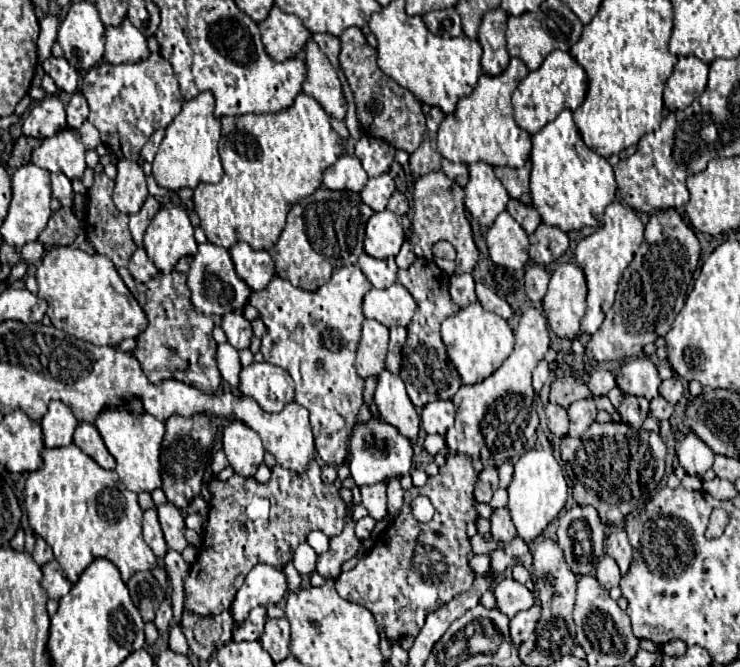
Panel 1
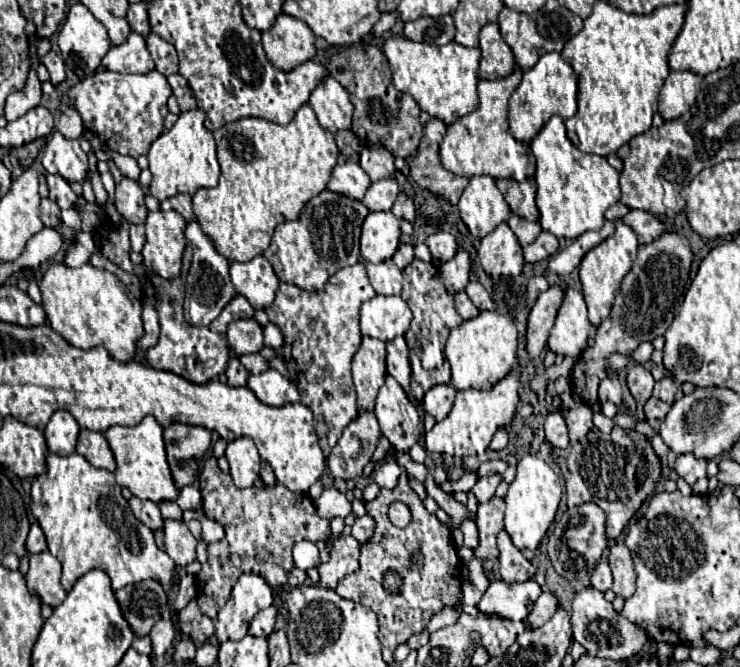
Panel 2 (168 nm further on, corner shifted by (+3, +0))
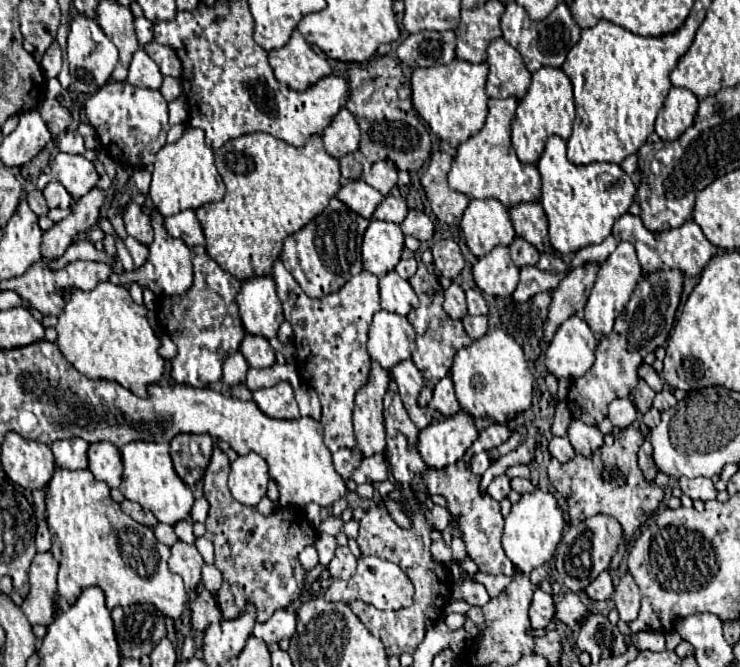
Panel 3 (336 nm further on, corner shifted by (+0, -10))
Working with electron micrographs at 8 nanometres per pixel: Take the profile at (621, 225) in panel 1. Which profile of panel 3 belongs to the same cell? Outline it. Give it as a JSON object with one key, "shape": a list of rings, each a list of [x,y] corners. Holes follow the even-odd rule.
{"shape":[[[620,242],[618,248],[600,266],[596,284],[590,292],[586,308],[584,308],[584,320],[588,322],[592,332],[608,334],[612,330],[614,320],[626,308],[626,304],[628,304],[628,300],[630,300],[630,296],[632,296],[632,292],[634,292],[640,278],[642,278],[642,268],[640,268],[638,258],[634,254],[634,246],[630,246],[630,242]]]}

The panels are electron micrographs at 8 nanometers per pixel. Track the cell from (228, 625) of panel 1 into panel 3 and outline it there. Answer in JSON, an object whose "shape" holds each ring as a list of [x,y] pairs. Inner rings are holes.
{"shape":[[[200,590],[194,602],[190,604],[192,610],[192,626],[196,630],[206,630],[212,622],[222,620],[222,612],[216,606],[216,596],[208,590]]]}

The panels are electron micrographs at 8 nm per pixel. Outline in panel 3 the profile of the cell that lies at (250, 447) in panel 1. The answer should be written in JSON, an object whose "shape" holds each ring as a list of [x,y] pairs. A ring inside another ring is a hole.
{"shape":[[[250,452],[246,456],[238,456],[232,462],[228,486],[230,486],[232,496],[238,502],[256,506],[266,496],[268,480],[270,480],[270,476],[268,476],[266,460],[254,452]]]}

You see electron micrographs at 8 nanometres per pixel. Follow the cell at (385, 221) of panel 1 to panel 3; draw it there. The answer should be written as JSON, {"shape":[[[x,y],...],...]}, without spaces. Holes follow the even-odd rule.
{"shape":[[[372,220],[366,228],[362,242],[362,262],[364,270],[376,274],[378,278],[394,270],[400,262],[404,250],[404,234],[398,224]]]}

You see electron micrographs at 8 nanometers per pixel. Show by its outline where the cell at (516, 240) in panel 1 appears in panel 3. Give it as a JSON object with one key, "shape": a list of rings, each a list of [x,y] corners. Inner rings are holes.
{"shape":[[[504,246],[494,248],[490,254],[480,258],[472,266],[472,276],[476,286],[490,296],[508,298],[518,284],[520,270],[510,258],[510,250]]]}

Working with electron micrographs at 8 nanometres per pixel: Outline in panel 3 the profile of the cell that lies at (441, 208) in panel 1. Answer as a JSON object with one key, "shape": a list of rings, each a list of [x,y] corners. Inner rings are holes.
{"shape":[[[452,282],[450,288],[444,292],[446,300],[444,300],[444,312],[452,318],[452,320],[462,320],[466,316],[466,300],[464,300],[464,290]]]}

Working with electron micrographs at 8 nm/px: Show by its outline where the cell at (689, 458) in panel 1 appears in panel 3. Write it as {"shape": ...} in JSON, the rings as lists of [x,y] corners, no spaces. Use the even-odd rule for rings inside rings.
{"shape":[[[680,478],[682,492],[692,500],[712,500],[716,498],[716,488],[710,478]]]}

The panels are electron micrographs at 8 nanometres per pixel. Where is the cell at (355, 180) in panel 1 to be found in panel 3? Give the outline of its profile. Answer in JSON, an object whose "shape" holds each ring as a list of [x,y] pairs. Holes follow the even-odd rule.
{"shape":[[[364,180],[346,182],[340,188],[340,192],[336,194],[336,198],[346,202],[346,206],[350,206],[356,214],[360,214],[366,220],[374,216],[374,210],[384,200],[384,196],[378,190],[374,190],[372,186],[368,186]]]}

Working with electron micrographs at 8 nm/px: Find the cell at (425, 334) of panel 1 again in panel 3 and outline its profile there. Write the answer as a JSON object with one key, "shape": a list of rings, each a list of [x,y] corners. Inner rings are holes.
{"shape":[[[424,262],[418,264],[418,272],[410,278],[410,284],[414,288],[414,292],[418,294],[420,298],[420,306],[416,310],[412,310],[408,314],[408,322],[414,326],[416,330],[416,350],[412,354],[412,360],[416,364],[416,368],[422,372],[424,376],[424,388],[420,392],[420,398],[418,398],[418,404],[424,408],[430,398],[432,398],[432,390],[434,386],[438,384],[440,378],[444,378],[450,368],[452,368],[452,360],[454,360],[454,354],[460,348],[466,348],[472,344],[472,338],[468,338],[462,322],[458,320],[452,320],[444,310],[442,310],[442,302],[444,302],[444,290],[438,282],[438,278],[434,274],[428,272],[428,268],[424,266]]]}

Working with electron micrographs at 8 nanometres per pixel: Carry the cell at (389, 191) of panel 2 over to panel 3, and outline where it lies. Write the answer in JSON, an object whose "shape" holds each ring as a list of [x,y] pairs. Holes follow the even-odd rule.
{"shape":[[[388,194],[382,204],[378,206],[378,210],[374,212],[376,220],[386,220],[386,222],[394,222],[394,224],[402,224],[402,220],[408,214],[408,206],[406,200],[402,196],[394,196]]]}

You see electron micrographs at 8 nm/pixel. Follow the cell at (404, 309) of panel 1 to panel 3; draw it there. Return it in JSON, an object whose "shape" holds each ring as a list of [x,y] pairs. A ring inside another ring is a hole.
{"shape":[[[380,310],[374,314],[368,332],[368,352],[384,370],[394,368],[398,362],[408,360],[416,348],[414,328],[408,318]]]}

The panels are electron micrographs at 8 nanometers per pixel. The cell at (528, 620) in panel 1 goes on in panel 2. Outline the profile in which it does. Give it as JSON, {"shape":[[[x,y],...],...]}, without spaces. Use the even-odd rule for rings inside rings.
{"shape":[[[543,592],[543,594],[535,600],[531,612],[529,612],[527,618],[525,618],[527,626],[529,626],[529,628],[539,628],[539,626],[543,626],[543,624],[553,616],[557,604],[559,604],[559,600],[557,600],[553,594]]]}

